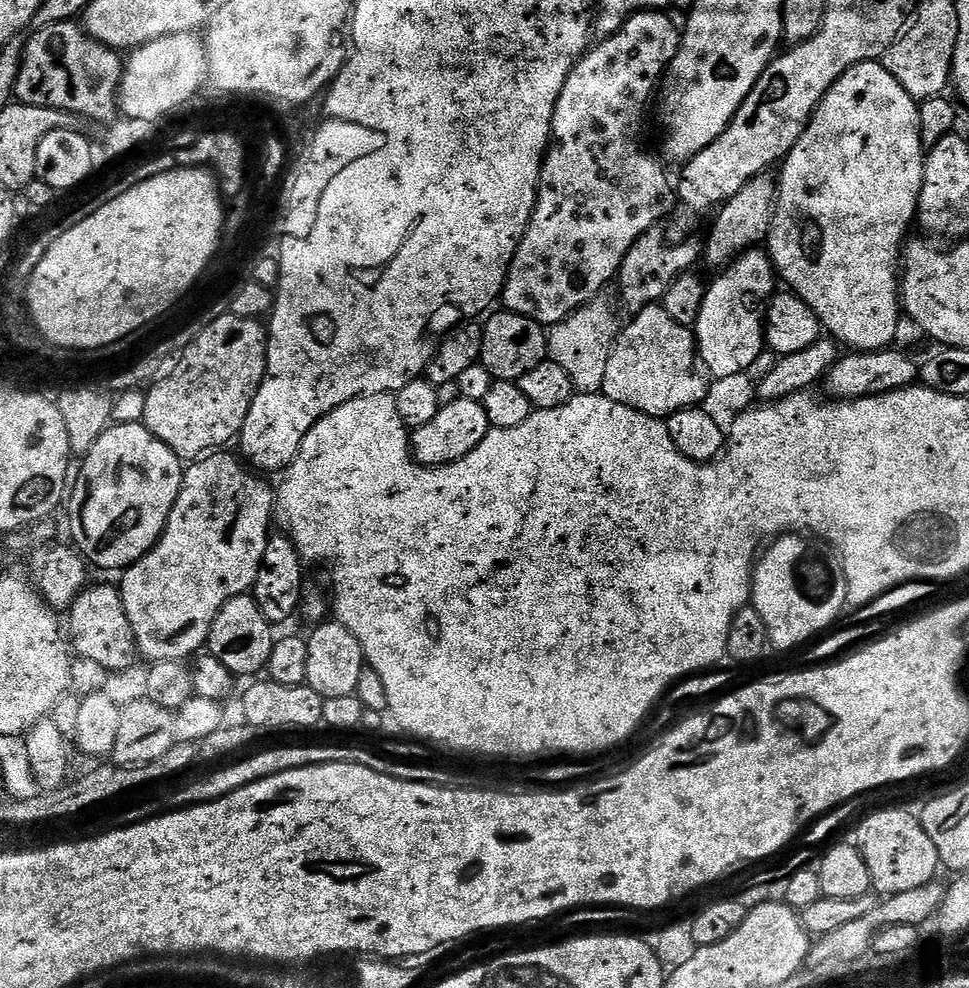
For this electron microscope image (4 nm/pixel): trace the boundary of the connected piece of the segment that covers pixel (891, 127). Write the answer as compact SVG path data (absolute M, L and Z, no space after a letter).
M872 61L851 67L831 87L824 96L823 102L817 106L812 119L809 120L802 138L798 138L790 154L782 161L782 167L779 169L780 176L778 175L776 213L772 219L772 229L768 231L766 251L772 258L779 279L783 283L785 280L789 284L785 285L808 303L810 310L814 310L814 314L820 319L823 331L845 349L857 352L880 352L897 343L900 316L902 320L902 253L909 239L908 227L914 224L918 216L916 207L920 201L920 191L924 181L925 159L926 149L920 137L920 104L906 92L904 86L881 61Z

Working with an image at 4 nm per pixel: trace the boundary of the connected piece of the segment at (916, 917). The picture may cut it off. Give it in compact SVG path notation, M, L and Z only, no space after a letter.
M933 882L926 886L918 886L918 890L906 890L906 894L894 894L885 896L877 903L870 914L858 918L855 922L849 922L842 926L842 930L834 930L834 934L821 936L811 945L810 956L813 961L824 959L840 960L860 960L864 955L869 955L872 940L876 933L884 928L894 926L910 926L919 929L928 919L935 917L939 913L942 902L944 901L945 885L940 882Z

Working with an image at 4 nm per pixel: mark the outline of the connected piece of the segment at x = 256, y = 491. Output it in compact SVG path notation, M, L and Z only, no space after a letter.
M217 450L191 461L185 467L180 493L174 502L174 510L170 510L160 541L142 559L123 569L121 576L124 577L118 581L126 618L130 618L130 626L134 630L136 651L148 662L184 662L195 657L208 643L218 610L222 610L230 598L251 593L258 578L268 538L273 531L274 488L259 480L264 478L249 470L239 455L231 456L230 453L228 450Z

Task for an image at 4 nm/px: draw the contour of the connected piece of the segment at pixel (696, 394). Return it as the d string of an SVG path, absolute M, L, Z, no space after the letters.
M663 303L651 304L631 317L629 324L623 325L616 337L610 358L606 362L606 378L602 395L613 400L615 404L630 406L630 410L638 410L647 416L667 418L674 412L703 405L707 396L709 381L696 373L698 369L698 349L692 328L682 326L666 314Z

